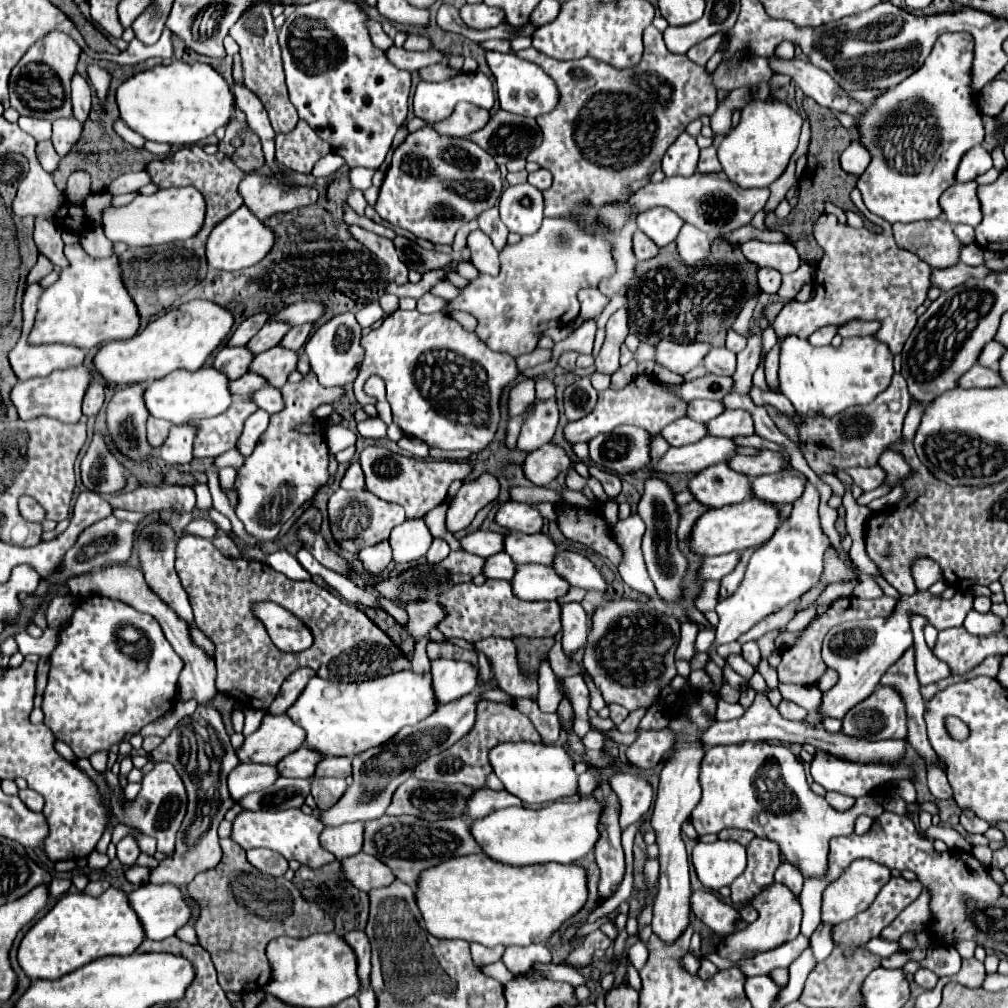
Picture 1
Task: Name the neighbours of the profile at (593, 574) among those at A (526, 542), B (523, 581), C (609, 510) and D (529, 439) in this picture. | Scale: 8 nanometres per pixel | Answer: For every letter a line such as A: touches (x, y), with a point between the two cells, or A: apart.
A: touches (555, 557)
B: touches (561, 576)
C: apart
D: apart

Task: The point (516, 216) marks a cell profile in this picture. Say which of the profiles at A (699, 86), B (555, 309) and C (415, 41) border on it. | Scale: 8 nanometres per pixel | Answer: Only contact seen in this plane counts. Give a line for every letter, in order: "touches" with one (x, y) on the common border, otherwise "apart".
A: touches (543, 203)
B: touches (535, 231)
C: apart

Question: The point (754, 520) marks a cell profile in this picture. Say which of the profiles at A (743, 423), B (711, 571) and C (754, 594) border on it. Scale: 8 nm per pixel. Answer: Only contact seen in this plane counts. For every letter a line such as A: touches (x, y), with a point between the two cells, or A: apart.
A: apart
B: touches (724, 553)
C: touches (769, 538)

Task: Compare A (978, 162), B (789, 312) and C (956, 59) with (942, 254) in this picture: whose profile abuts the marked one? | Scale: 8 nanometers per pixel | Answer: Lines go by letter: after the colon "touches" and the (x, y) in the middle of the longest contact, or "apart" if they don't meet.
A: apart
B: touches (909, 249)
C: touches (917, 221)

